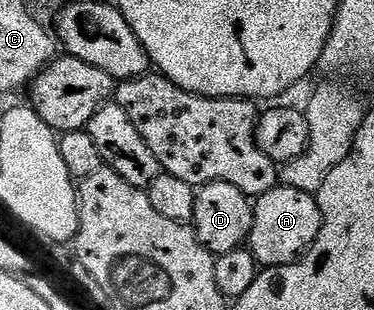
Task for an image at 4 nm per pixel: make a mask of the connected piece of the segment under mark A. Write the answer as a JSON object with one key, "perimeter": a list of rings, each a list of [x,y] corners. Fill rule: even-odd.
{"perimeter":[[[280,183],[276,188],[255,198],[252,207],[252,233],[246,245],[260,267],[289,265],[300,260],[315,243],[323,222],[324,217],[313,194]]]}

